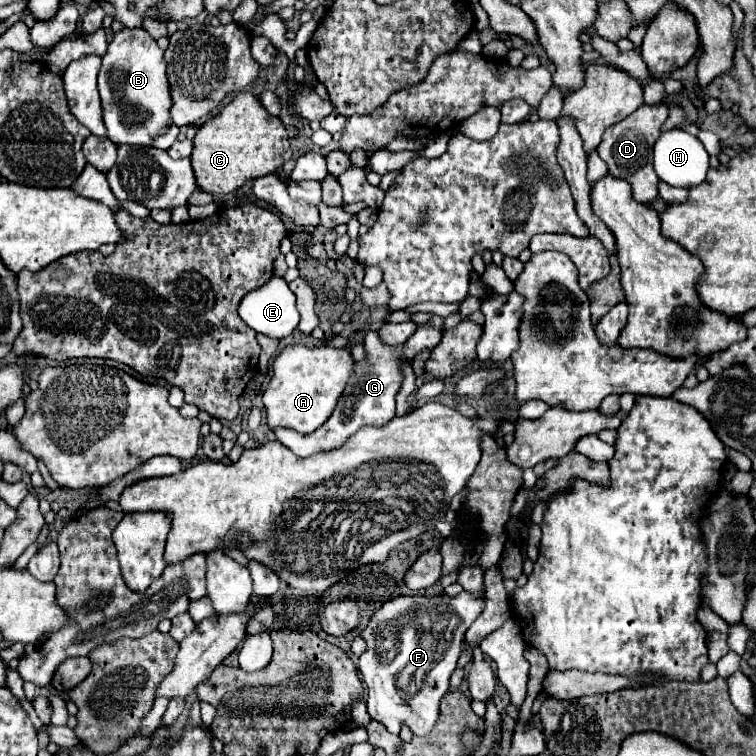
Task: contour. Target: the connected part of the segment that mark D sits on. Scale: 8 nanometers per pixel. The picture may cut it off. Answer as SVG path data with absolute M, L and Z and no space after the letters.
M643 104L633 114L623 118L619 124L609 126L603 134L601 144L597 146L599 156L609 166L609 174L613 174L617 178L625 178L633 188L635 200L639 200L639 202L653 202L659 196L657 194L659 176L655 174L655 168L653 168L653 144L661 134L661 126L665 124L667 116L669 116L667 104L653 104L653 106Z

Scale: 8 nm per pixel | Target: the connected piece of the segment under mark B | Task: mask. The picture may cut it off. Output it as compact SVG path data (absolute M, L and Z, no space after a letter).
M121 28L113 34L99 72L99 94L107 138L115 144L143 144L167 150L179 134L169 118L171 96L163 50L145 28Z

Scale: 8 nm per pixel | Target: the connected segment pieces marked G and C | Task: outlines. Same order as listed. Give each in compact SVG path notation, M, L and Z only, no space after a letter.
M421 326L417 328L417 332L403 344L397 348L385 346L379 340L377 332L367 332L365 336L365 348L367 348L367 358L363 362L355 364L355 376L347 382L337 408L333 410L333 414L329 416L327 422L323 422L323 426L319 426L319 430L311 432L311 434L299 434L287 428L273 430L277 440L281 444L285 444L287 448L291 448L293 454L297 456L311 456L315 452L321 450L331 450L331 448L339 448L351 434L355 434L361 426L371 424L371 426L385 426L389 420L395 418L395 396L399 392L401 386L401 372L399 372L399 360L401 358L409 358L413 360L413 356L417 352L421 352L423 348L433 348L437 346L441 340L441 330L433 328L433 326Z
M239 92L217 116L209 118L199 132L193 138L193 154L191 154L191 162L193 162L193 172L197 178L197 184L201 190L213 194L213 196L223 196L229 194L237 188L241 188L247 180L255 180L267 174L277 172L285 162L291 160L291 146L289 146L289 136L287 136L287 128L283 126L283 122L277 116L271 116L265 106L261 104L259 96L255 96L253 92Z

